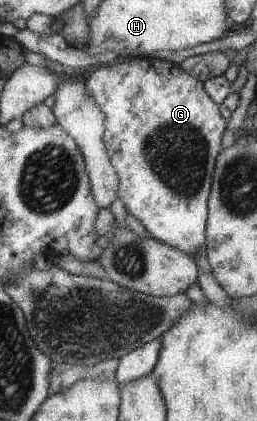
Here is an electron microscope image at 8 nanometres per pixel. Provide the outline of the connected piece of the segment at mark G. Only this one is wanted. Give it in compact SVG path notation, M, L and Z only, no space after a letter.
M133 56L110 65L96 66L86 74L85 82L88 93L106 116L104 143L110 161L118 171L117 196L151 237L195 259L199 252L205 252L207 198L210 198L211 176L214 176L213 168L225 132L221 106L207 94L200 79L184 71L179 64L154 56Z

